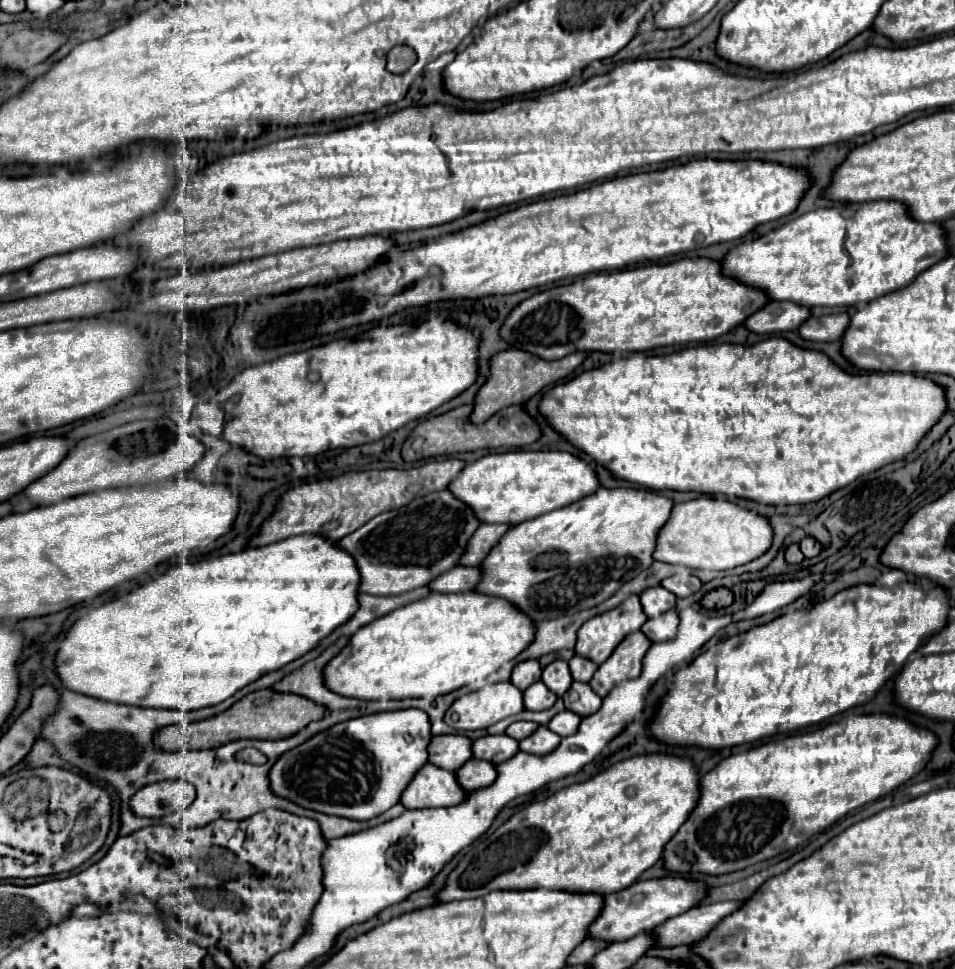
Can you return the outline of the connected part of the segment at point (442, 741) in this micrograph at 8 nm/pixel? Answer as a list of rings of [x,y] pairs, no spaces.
[[[445,734],[445,736],[433,736],[431,744],[427,748],[429,758],[427,762],[445,768],[445,770],[457,770],[461,768],[473,754],[471,754],[471,740],[459,734]]]

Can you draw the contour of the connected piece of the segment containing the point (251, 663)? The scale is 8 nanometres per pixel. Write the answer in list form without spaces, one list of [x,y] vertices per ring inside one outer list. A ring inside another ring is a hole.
[[[299,534],[293,538],[285,538],[283,542],[273,542],[261,548],[249,548],[237,554],[227,554],[219,558],[209,558],[201,562],[181,562],[173,566],[167,574],[159,576],[157,580],[133,590],[131,594],[113,600],[109,604],[103,604],[99,608],[89,610],[85,616],[81,616],[67,632],[67,638],[61,642],[57,656],[55,656],[55,670],[57,676],[63,680],[63,686],[67,690],[97,698],[97,700],[107,700],[107,702],[117,702],[117,704],[127,704],[127,706],[141,706],[141,708],[175,708],[181,712],[191,712],[207,706],[215,706],[229,696],[233,696],[237,690],[247,686],[249,682],[257,680],[259,676],[281,668],[283,664],[303,656],[309,652],[319,640],[323,640],[329,632],[333,632],[337,626],[345,624],[355,612],[357,612],[357,586],[359,586],[359,574],[353,558],[335,546],[335,542],[325,540],[319,534]]]

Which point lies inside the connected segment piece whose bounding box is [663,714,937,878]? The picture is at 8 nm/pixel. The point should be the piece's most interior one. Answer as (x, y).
(755, 804)

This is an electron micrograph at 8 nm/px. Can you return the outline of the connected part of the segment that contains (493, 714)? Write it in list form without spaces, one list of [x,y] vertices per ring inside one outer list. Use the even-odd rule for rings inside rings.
[[[497,682],[457,698],[445,712],[445,724],[455,730],[481,730],[521,710],[523,692],[511,682]]]

